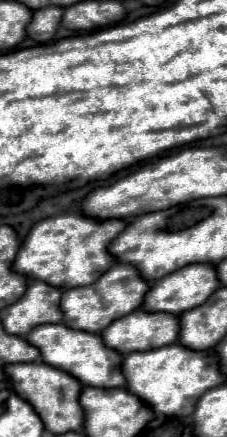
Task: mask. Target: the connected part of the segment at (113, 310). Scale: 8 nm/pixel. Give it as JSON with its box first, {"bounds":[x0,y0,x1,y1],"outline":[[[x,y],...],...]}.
{"bounds":[61,264,149,332],"outline":[[[113,264],[95,284],[71,288],[63,292],[61,308],[63,308],[63,322],[69,328],[79,328],[85,332],[103,332],[111,322],[135,312],[139,306],[143,306],[143,296],[147,294],[149,282],[139,276],[139,270],[131,264]]]}

